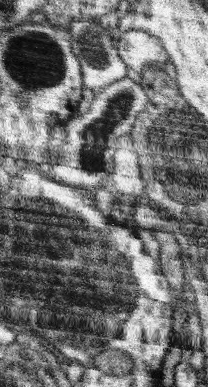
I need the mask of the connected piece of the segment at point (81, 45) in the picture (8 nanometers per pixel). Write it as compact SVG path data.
M100 16L75 21L70 30L73 37L73 49L83 65L86 87L98 92L132 74L129 65L121 56L119 46L116 47L114 43L111 29L106 29L100 23Z

